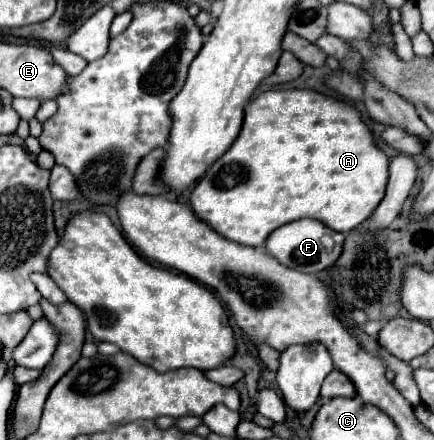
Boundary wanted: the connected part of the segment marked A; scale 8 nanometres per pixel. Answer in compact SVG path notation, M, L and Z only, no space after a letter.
M270 89L248 103L240 135L230 149L206 171L190 195L198 217L222 237L258 247L266 237L296 219L318 219L330 229L348 233L366 221L384 199L388 157L376 145L372 131L356 107L314 89Z

